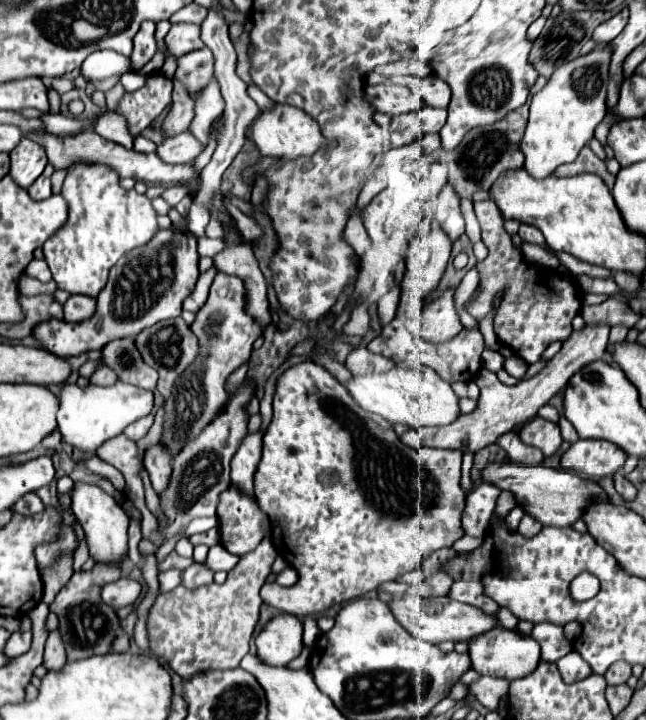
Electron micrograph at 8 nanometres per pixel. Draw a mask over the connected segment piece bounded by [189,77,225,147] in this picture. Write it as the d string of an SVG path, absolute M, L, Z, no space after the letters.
M217 77L211 79L211 83L207 87L203 87L197 97L195 97L195 117L189 125L189 133L203 143L203 147L207 147L209 143L209 129L211 123L217 119L217 115L221 115L225 109L225 101L221 95L221 87Z

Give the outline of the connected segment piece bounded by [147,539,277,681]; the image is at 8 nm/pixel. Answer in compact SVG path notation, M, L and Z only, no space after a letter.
M265 539L253 553L247 553L229 571L223 585L207 585L205 589L173 589L161 593L149 611L147 627L151 651L185 681L197 673L213 669L235 669L249 653L249 639L259 623L261 581L271 573L277 551L271 539Z

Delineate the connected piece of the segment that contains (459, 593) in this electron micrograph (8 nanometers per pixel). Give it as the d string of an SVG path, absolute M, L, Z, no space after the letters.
M465 581L453 583L447 597L473 605L473 607L481 607L485 613L497 613L497 609L499 609L497 603L493 603L489 597L483 595L481 585L477 585L477 583L465 583Z

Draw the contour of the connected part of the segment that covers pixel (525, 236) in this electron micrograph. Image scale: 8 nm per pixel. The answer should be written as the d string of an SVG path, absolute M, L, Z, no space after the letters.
M521 223L519 227L519 235L523 241L529 241L529 243L535 243L535 245L545 245L545 239L543 239L543 233L537 231L537 227L529 225L529 223Z

